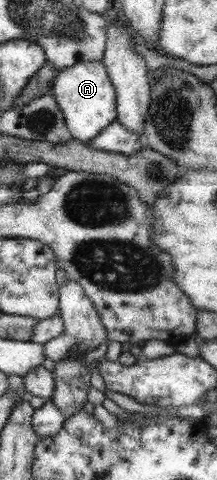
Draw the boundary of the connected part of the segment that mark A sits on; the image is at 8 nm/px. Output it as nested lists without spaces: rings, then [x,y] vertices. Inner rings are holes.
[[[100,60],[77,63],[69,69],[60,70],[52,92],[66,117],[72,137],[84,144],[91,142],[104,127],[115,121],[115,92],[111,87],[106,67]]]

